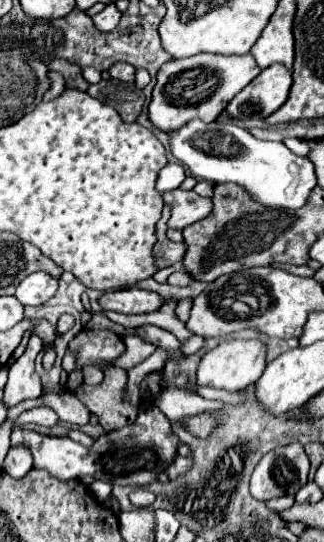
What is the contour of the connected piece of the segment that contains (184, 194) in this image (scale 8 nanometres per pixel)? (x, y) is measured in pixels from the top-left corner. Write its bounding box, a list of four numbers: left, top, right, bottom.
[163,189,213,231]

